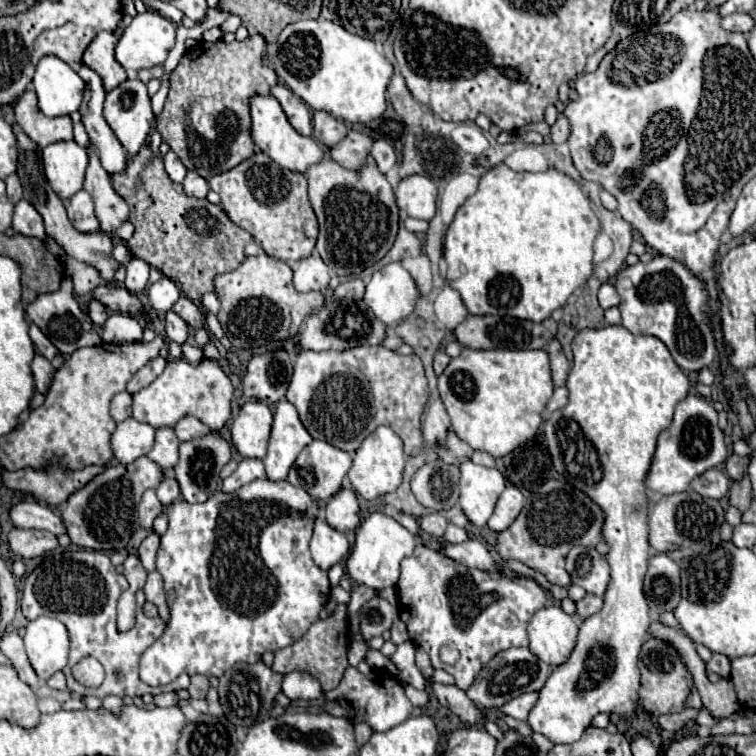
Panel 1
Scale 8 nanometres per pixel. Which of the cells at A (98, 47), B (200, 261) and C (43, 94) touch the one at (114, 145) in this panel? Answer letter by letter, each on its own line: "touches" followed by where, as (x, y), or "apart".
A: touches (97, 74)
B: touches (124, 170)
C: touches (84, 89)

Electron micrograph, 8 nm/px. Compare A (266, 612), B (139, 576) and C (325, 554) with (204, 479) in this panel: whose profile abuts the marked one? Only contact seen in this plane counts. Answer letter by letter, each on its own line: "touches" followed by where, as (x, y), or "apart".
A: touches (198, 502)
B: apart
C: apart

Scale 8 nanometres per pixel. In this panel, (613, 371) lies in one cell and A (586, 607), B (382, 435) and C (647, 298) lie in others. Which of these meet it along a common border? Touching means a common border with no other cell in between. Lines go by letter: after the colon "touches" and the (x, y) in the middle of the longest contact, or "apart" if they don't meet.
A: touches (596, 612)
B: apart
C: touches (659, 340)

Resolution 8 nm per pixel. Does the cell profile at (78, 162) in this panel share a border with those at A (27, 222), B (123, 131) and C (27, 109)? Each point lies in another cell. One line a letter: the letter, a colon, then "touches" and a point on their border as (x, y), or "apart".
A: apart
B: apart
C: touches (56, 142)

